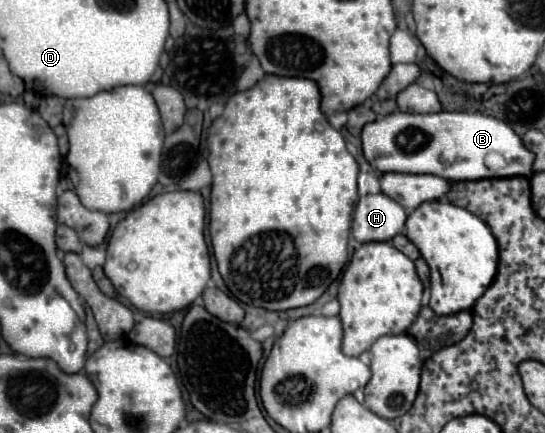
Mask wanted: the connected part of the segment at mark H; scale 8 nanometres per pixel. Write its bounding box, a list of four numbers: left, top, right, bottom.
[353,194,407,242]

